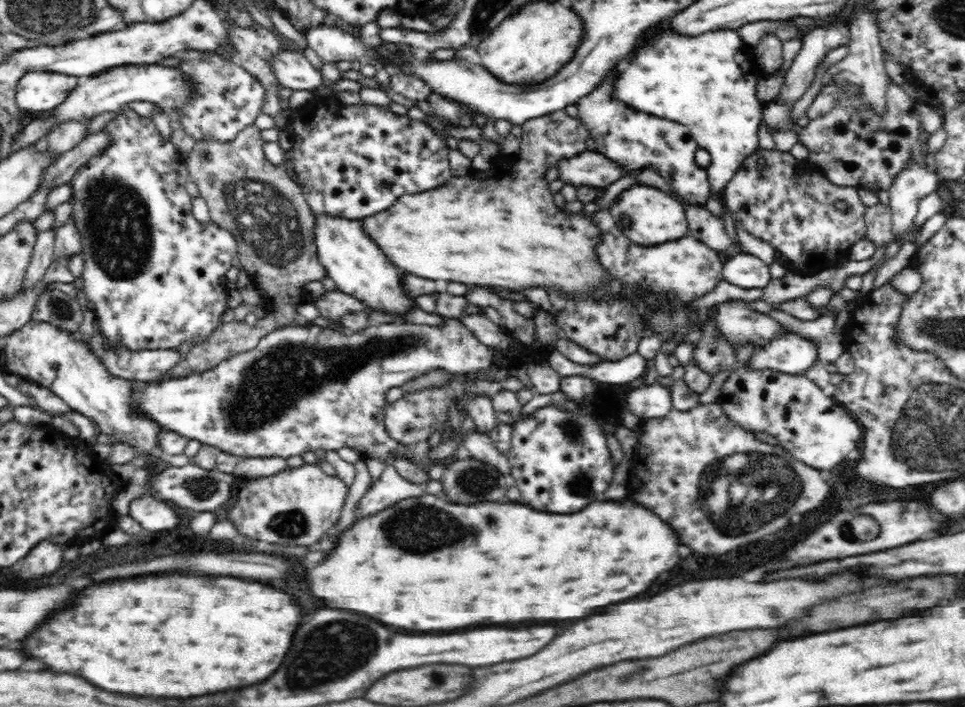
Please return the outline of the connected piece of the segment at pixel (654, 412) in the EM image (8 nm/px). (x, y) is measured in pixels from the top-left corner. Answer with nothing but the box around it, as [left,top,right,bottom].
[627,382,673,422]

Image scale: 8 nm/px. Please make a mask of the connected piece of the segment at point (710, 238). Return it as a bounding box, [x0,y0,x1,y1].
[685,204,730,251]

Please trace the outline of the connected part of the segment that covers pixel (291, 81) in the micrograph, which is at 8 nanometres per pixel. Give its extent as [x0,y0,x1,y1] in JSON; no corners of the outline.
[270,49,326,91]

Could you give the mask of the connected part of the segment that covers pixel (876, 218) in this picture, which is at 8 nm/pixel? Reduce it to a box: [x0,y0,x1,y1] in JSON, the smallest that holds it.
[865,203,894,253]

